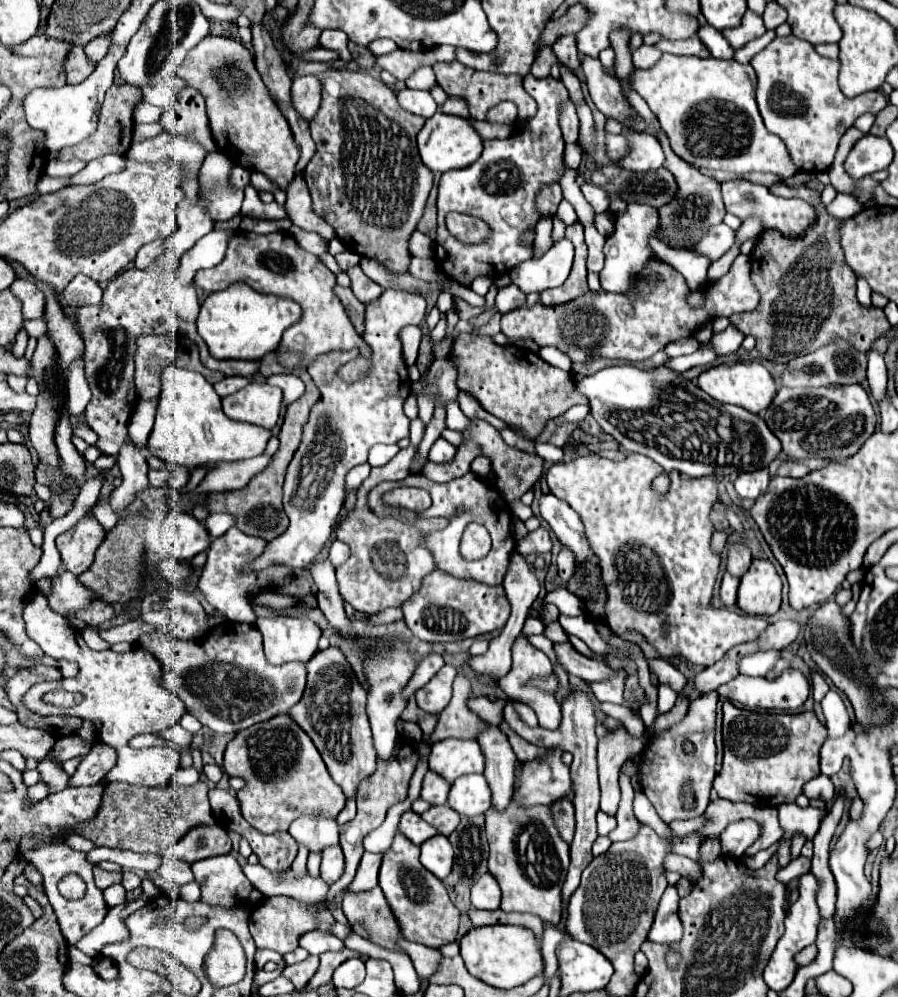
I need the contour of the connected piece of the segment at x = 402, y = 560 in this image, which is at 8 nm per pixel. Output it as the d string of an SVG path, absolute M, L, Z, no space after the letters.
M416 417L410 423L410 447L402 449L390 463L382 467L372 467L368 479L358 487L358 497L352 513L344 513L338 519L338 525L334 529L336 539L344 541L350 545L350 559L342 563L336 569L338 585L340 585L340 595L346 603L350 603L356 611L362 613L378 613L386 607L402 607L414 591L418 591L422 577L426 573L434 571L434 559L430 551L426 551L422 539L424 531L432 529L444 529L448 525L448 519L438 517L438 519L418 519L414 525L406 525L396 519L378 519L376 515L370 515L370 509L366 507L366 495L368 491L382 483L382 481L400 481L404 479L402 475L410 473L410 463L416 455L416 449L424 437L426 425L422 423L420 417Z

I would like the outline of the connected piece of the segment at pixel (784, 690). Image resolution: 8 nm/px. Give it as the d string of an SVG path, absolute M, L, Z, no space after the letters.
M786 669L778 675L778 679L768 681L764 677L746 677L746 675L738 675L736 679L732 679L730 683L722 685L718 689L718 693L722 697L728 697L730 701L736 701L748 709L784 709L784 711L794 711L800 705L804 705L804 701L808 699L810 693L810 683L806 679L806 675L802 675L798 669Z

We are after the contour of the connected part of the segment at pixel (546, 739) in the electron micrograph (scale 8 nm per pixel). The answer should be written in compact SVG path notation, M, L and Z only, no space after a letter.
M574 691L566 701L564 701L564 711L562 711L562 723L556 731L546 731L540 727L528 727L516 713L516 709L512 707L512 703L508 703L504 707L504 719L510 725L510 729L514 733L518 733L522 739L526 739L528 743L540 745L540 747L562 747L564 751L570 751L574 755L574 761L570 765L570 777L572 777L572 803L576 809L576 833L574 839L570 843L570 869L568 869L568 877L564 881L562 887L562 897L564 903L570 899L570 895L574 893L574 887L578 887L580 883L580 875L586 867L586 863L590 863L592 859L592 843L598 837L596 833L596 813L598 813L598 801L600 801L600 787L598 787L598 771L596 771L596 717L594 717L594 707L590 703L590 699L584 693Z

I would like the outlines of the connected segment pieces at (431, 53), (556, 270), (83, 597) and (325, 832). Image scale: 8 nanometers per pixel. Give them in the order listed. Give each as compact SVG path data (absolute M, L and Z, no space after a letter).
M434 47L428 51L404 51L396 49L394 53L378 57L378 65L386 71L390 71L398 81L406 81L418 67L422 65L434 65L436 61L454 61L454 47Z
M568 239L554 243L542 259L520 263L510 271L514 285L522 287L524 293L542 293L550 287L558 287L566 281L572 267L574 247Z
M62 571L58 577L52 579L48 593L48 605L52 611L68 615L88 607L92 601L94 597L86 591L86 587L78 583L76 575L70 575L70 571Z
M300 817L290 825L290 835L308 849L308 853L318 853L326 847L338 845L338 823L334 819Z

